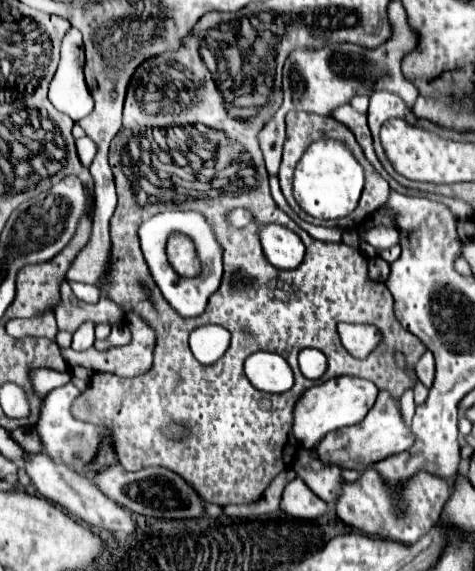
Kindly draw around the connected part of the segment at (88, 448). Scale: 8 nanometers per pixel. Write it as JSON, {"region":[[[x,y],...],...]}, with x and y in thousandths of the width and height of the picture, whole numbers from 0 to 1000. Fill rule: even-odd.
{"region":[[[141,671],[133,678],[112,681],[95,702],[91,702],[91,716],[86,716],[86,734],[74,744],[78,762],[91,776],[91,786],[103,800],[112,804],[128,804],[141,818],[149,818],[154,825],[171,825],[183,811],[192,811],[204,797],[208,797],[208,779],[217,776],[221,758],[192,751],[192,744],[158,737],[145,713],[154,706],[154,699],[166,692],[166,681],[154,671]]]}

